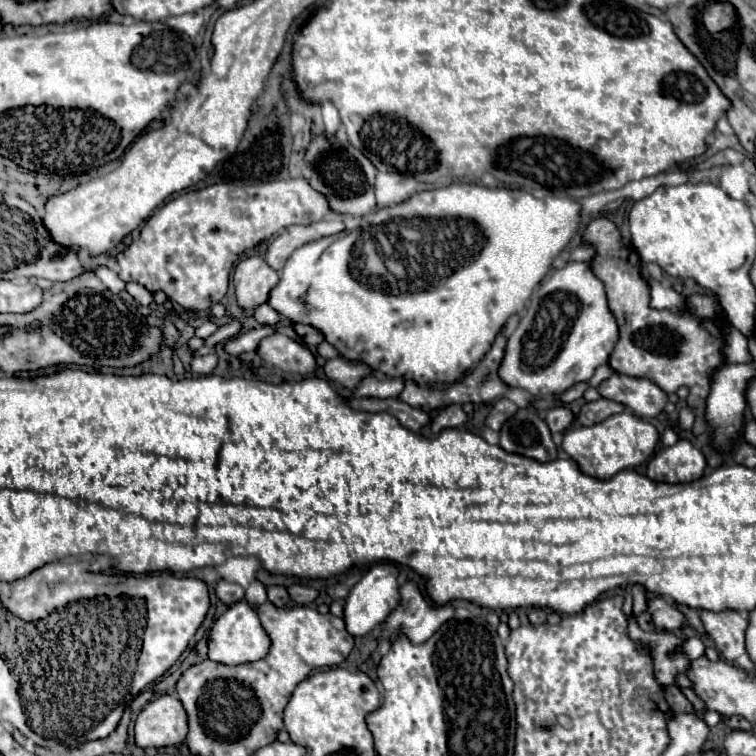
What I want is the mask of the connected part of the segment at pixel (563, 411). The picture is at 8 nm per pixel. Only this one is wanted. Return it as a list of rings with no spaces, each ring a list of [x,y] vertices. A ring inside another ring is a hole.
[[[564,405],[552,407],[552,409],[546,411],[546,423],[548,423],[548,427],[550,427],[552,433],[566,431],[568,425],[572,423],[572,419],[574,419],[574,413],[568,407],[564,407]]]

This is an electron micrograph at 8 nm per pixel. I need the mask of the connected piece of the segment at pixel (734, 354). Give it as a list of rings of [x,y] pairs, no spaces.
[[[730,327],[728,333],[726,333],[724,355],[726,355],[728,363],[746,363],[746,361],[750,361],[748,339],[734,327]]]

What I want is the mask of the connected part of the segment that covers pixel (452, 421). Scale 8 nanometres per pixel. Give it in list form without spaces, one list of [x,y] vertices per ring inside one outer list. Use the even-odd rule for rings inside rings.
[[[448,405],[432,420],[431,430],[436,436],[444,429],[454,429],[454,427],[462,427],[466,423],[468,415],[464,413],[462,405]]]

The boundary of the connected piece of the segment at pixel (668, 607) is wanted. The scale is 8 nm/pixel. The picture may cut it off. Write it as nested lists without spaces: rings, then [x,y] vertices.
[[[654,597],[648,601],[648,613],[652,615],[652,621],[658,629],[664,631],[678,631],[682,627],[686,627],[686,619],[684,615],[676,609],[676,605],[668,603],[662,597]]]

